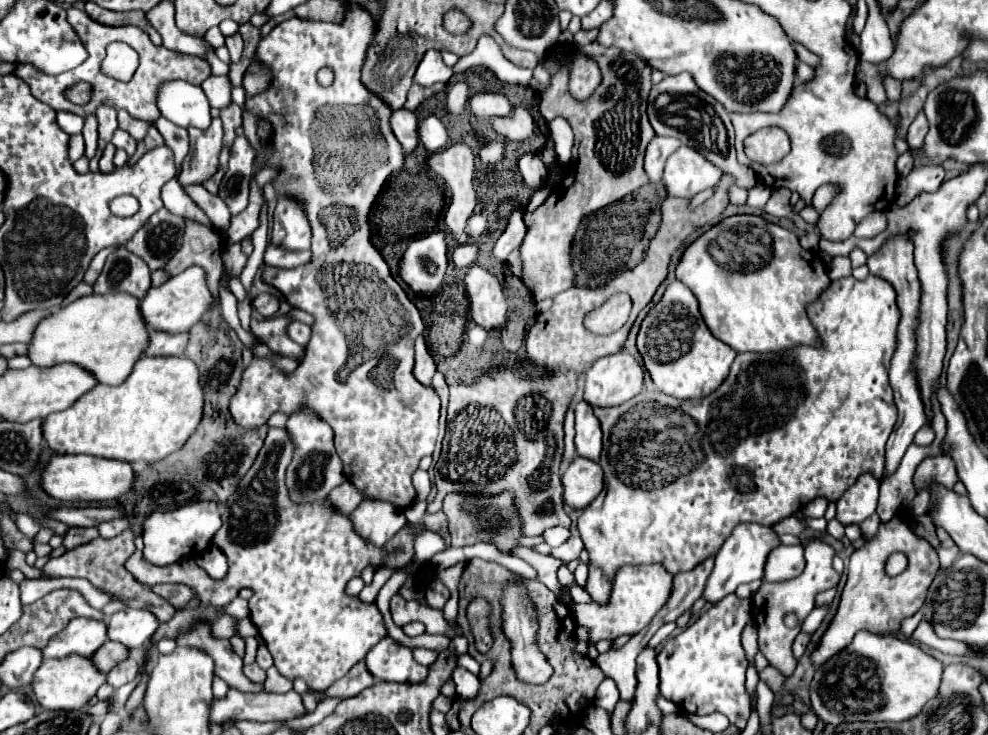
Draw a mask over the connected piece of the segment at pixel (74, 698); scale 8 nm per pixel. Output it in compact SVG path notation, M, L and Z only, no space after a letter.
M70 654L66 658L44 660L38 672L34 674L32 688L36 700L48 710L80 710L96 694L96 690L106 682L106 674L100 672L90 658Z

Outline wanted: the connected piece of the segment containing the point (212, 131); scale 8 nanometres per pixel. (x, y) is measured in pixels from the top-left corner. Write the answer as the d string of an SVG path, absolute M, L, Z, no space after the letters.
M214 118L208 130L188 128L190 134L190 154L184 160L184 168L178 174L182 186L204 184L218 170L218 154L222 148L224 128L222 120Z

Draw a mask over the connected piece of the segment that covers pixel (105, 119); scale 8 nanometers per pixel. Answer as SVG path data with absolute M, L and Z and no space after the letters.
M98 108L96 112L96 118L98 118L98 132L100 132L100 140L98 140L98 150L96 150L96 156L90 160L90 171L98 172L98 160L106 148L106 144L112 140L116 128L118 128L118 122L116 122L116 112L112 108Z

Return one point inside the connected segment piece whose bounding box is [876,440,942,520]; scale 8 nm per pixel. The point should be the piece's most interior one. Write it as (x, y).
(897, 492)

